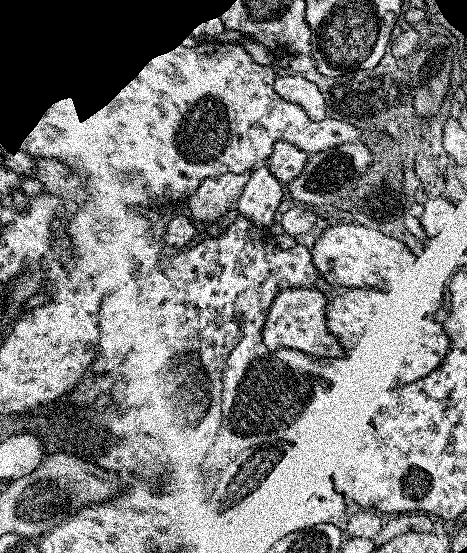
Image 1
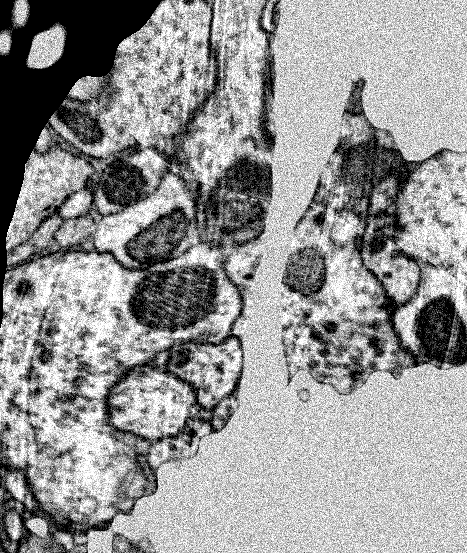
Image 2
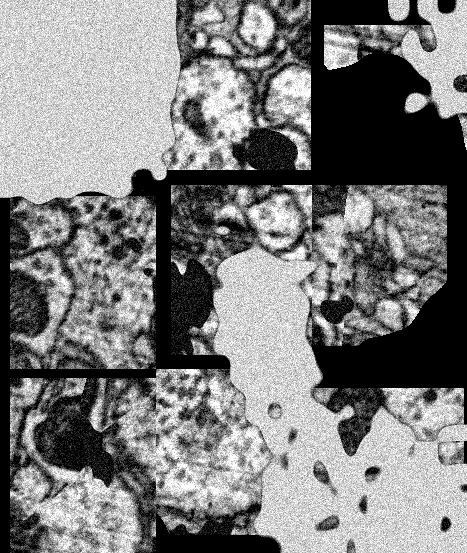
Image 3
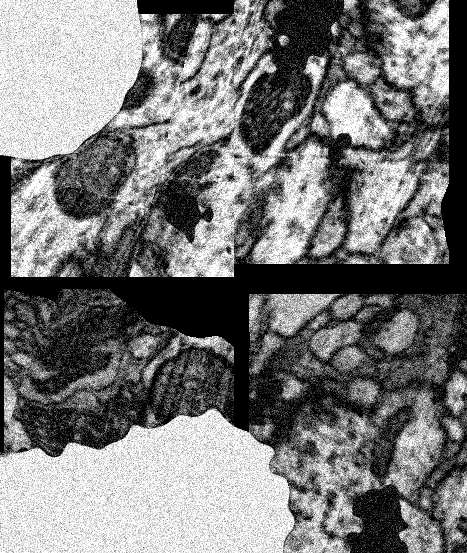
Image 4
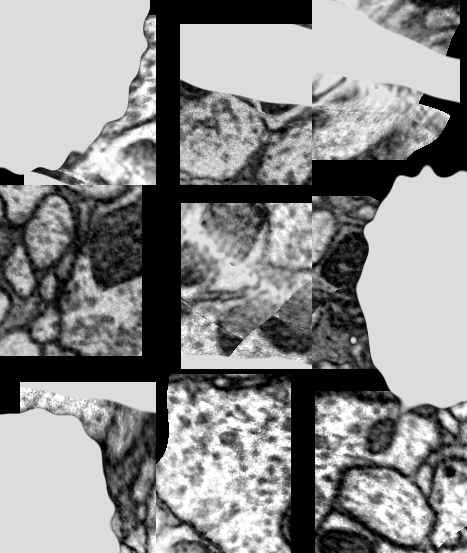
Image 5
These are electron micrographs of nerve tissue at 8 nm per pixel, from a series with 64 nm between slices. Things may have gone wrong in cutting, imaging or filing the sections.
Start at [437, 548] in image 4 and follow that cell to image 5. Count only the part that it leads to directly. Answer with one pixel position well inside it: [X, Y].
[386, 500]

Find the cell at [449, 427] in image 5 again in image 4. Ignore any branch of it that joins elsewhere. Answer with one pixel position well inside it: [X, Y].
[454, 427]

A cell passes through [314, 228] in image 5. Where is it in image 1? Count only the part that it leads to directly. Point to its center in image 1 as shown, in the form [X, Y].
[441, 216]

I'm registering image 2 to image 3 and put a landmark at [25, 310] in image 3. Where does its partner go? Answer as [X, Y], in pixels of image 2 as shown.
[180, 293]

